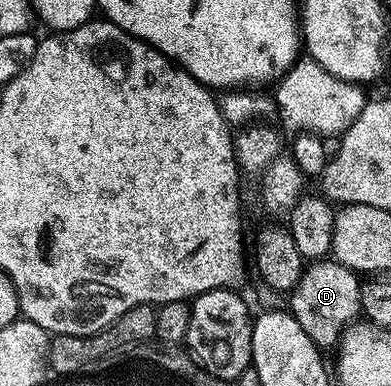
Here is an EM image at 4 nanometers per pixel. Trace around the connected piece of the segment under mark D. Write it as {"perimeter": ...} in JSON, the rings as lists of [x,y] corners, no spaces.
{"perimeter":[[[331,257],[304,266],[301,281],[289,295],[289,299],[291,299],[289,311],[295,316],[301,329],[305,329],[305,333],[309,333],[309,337],[314,341],[316,347],[320,349],[338,348],[345,332],[352,326],[350,323],[355,318],[360,318],[360,282],[360,276],[356,272],[335,262]]]}

